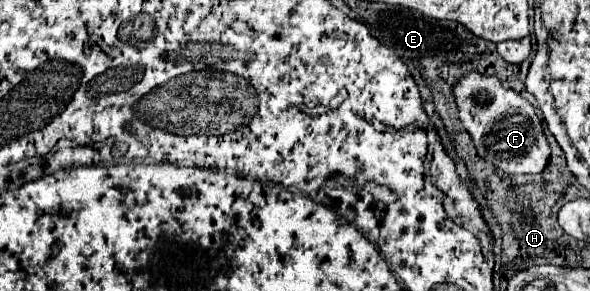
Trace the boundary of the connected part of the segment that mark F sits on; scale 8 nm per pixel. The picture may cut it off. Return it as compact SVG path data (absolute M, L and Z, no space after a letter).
M469 73L455 87L455 101L457 101L457 109L459 109L459 119L461 119L463 127L469 131L469 135L473 137L477 153L483 159L487 159L489 163L493 163L495 167L499 167L501 171L511 173L511 175L515 175L515 173L541 173L545 169L545 165L549 161L549 153L551 153L549 143L543 135L543 127L541 127L541 121L539 121L535 109L519 93L505 89L497 77Z

